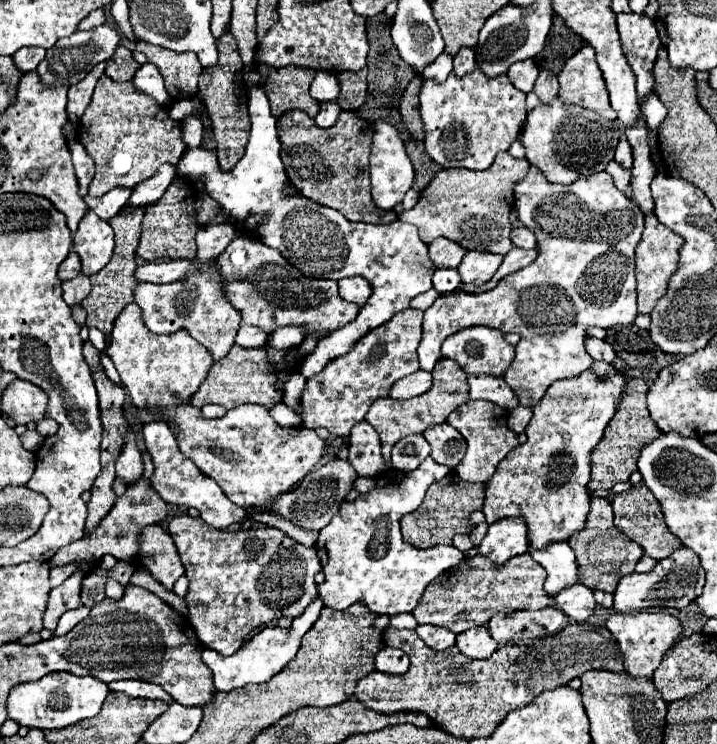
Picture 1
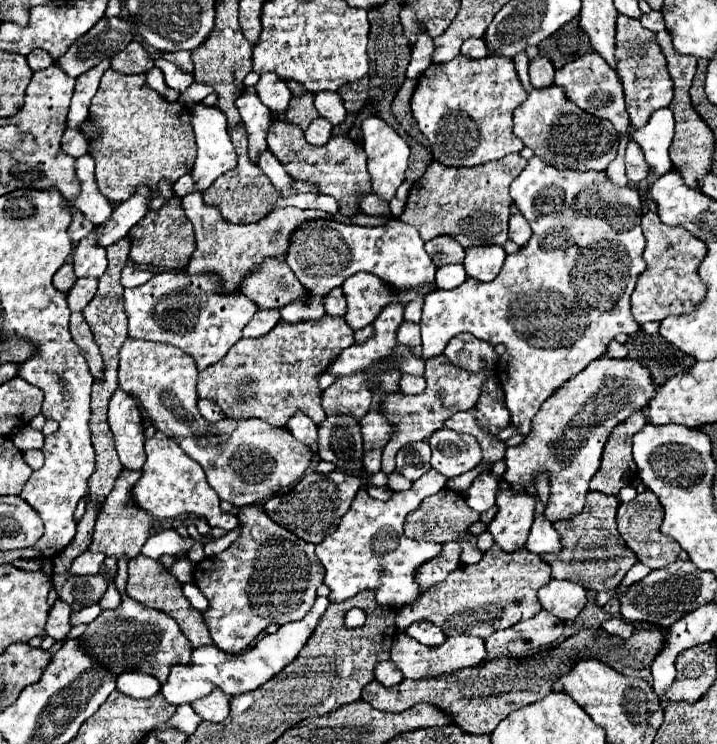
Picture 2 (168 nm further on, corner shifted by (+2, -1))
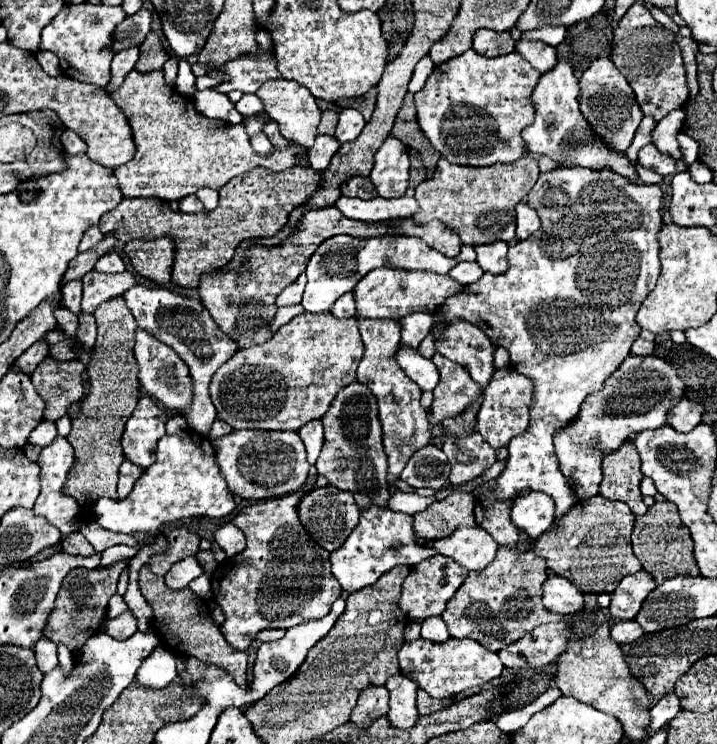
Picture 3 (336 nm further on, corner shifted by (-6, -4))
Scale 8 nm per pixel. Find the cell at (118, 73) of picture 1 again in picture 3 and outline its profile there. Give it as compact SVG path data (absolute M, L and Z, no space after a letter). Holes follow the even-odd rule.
M155 31L147 33L147 37L145 37L145 41L141 43L139 49L141 49L141 55L139 55L135 69L141 71L141 73L163 69L163 63L169 59L169 53L163 47L163 43L161 43L161 39Z

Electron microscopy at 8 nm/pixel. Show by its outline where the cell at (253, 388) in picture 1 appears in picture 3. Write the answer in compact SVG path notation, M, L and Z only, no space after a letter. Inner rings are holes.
M301 313L265 341L243 351L237 351L211 379L211 401L217 417L225 419L233 429L287 429L297 431L307 421L321 419L337 391L355 381L355 369L363 357L363 341L357 321L339 319L331 313Z

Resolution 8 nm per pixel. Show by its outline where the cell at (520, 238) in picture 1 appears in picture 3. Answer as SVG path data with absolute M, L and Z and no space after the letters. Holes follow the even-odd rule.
M519 203L515 211L517 211L517 239L523 241L539 229L539 217L535 209L531 209L527 203Z

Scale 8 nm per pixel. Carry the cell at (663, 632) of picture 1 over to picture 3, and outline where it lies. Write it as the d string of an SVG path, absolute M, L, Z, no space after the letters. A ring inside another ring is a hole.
M617 621L611 627L611 639L619 645L623 643L633 643L635 639L639 639L643 635L643 629L639 627L637 621Z

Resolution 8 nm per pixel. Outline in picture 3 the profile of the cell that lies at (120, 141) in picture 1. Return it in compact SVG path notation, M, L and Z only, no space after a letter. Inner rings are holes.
M131 71L123 87L113 91L111 97L127 115L137 145L133 161L113 171L119 179L123 197L157 197L165 201L179 201L201 187L219 191L233 177L255 167L271 173L291 169L299 165L299 159L307 153L305 147L293 143L285 147L273 147L271 155L259 155L251 147L243 123L231 125L201 115L191 97L177 93L165 83L163 71Z

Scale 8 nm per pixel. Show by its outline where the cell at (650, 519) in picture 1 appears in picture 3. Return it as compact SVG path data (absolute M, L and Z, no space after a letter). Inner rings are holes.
M671 501L655 503L653 507L649 507L645 515L635 517L635 529L631 539L635 557L641 561L643 571L647 571L657 585L677 575L691 575L691 577L699 575L699 567L693 557L693 539L687 527L681 523L677 507Z

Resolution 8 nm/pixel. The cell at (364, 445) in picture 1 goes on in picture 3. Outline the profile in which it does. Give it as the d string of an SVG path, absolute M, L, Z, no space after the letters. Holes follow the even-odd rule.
M357 319L365 355L357 367L357 381L365 383L379 401L379 419L383 425L383 445L389 457L389 473L399 475L407 465L409 457L427 447L431 441L431 427L427 421L427 411L421 407L421 389L405 375L405 371L395 363L395 351L399 349L401 325L391 319Z

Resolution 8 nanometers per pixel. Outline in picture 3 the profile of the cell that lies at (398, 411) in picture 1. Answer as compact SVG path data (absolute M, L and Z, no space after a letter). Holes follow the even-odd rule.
M435 355L433 363L439 369L439 383L433 389L433 405L429 409L433 423L441 423L447 417L463 413L481 393L481 387L469 377L467 369L443 355Z

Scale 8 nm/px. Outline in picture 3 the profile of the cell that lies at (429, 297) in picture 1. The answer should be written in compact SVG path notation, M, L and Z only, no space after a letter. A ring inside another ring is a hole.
M413 313L401 321L401 343L407 347L419 347L421 339L425 339L431 331L433 315L429 313Z

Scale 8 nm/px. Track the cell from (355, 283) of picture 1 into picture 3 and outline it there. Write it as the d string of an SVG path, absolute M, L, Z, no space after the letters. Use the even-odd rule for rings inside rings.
M381 267L369 271L355 287L355 303L357 303L357 317L363 319L403 319L409 313L425 311L435 313L445 299L459 295L465 291L467 285L455 283L449 275L439 275L431 271L405 271L395 267Z

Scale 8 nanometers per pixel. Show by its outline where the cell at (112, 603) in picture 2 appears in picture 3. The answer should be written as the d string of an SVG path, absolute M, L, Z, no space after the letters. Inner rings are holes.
M125 611L123 615L119 615L115 619L109 619L107 627L105 627L105 633L115 637L117 641L129 639L135 631L137 631L137 619L133 617L131 611Z

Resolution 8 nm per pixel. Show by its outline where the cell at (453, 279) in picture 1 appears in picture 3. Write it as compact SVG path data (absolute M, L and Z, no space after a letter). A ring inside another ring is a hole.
M473 261L473 263L459 263L457 267L453 267L453 269L449 271L449 275L451 275L455 281L459 281L459 283L471 285L471 283L475 283L475 281L483 275L483 269L479 267L477 261Z

